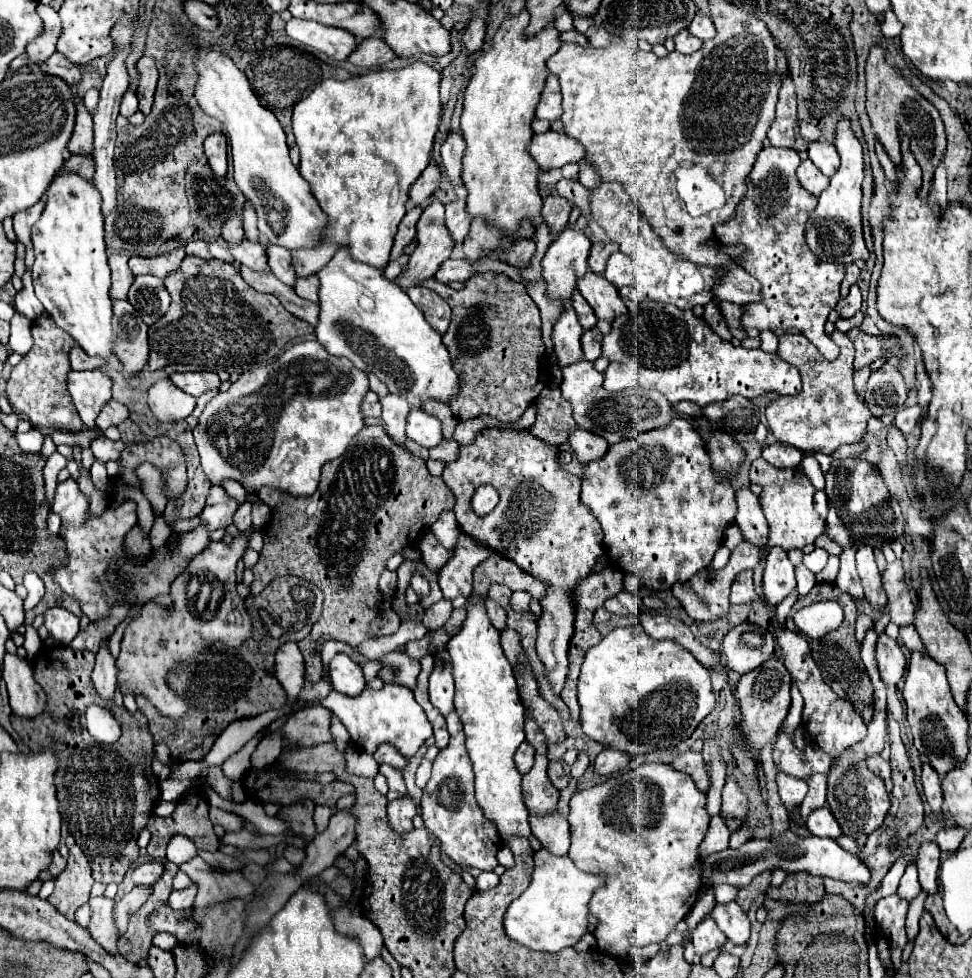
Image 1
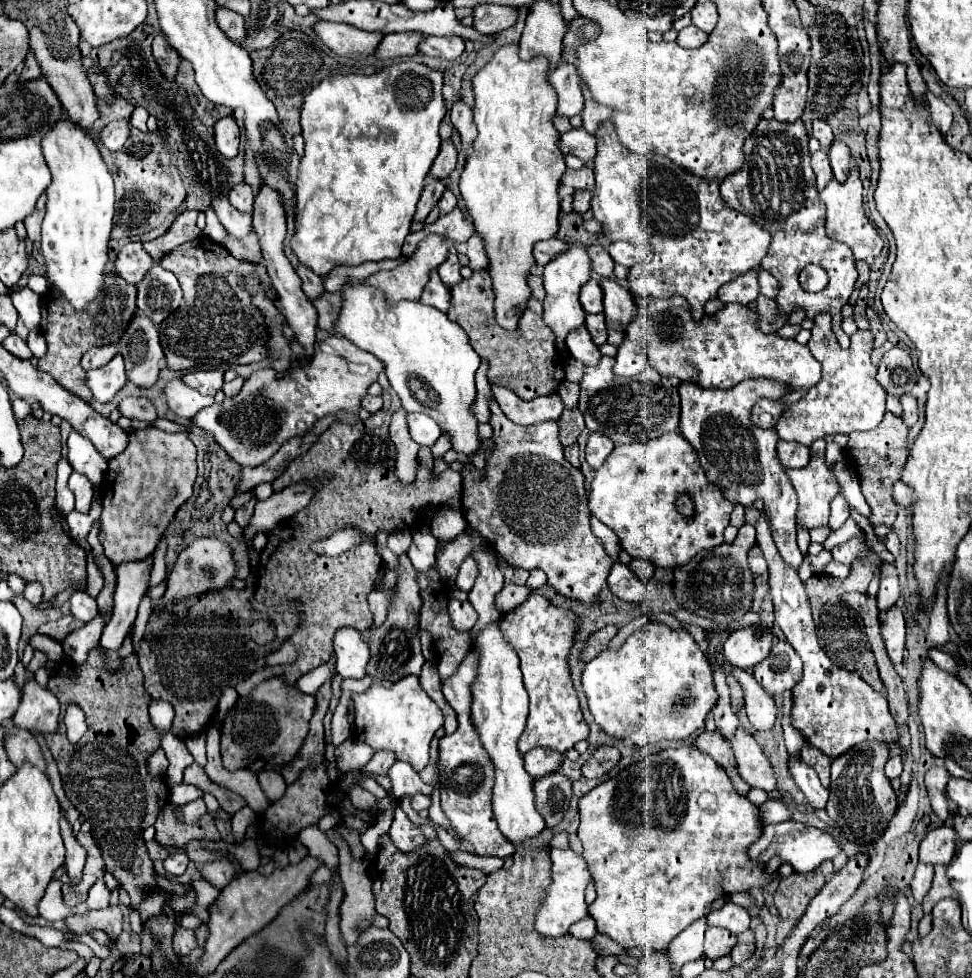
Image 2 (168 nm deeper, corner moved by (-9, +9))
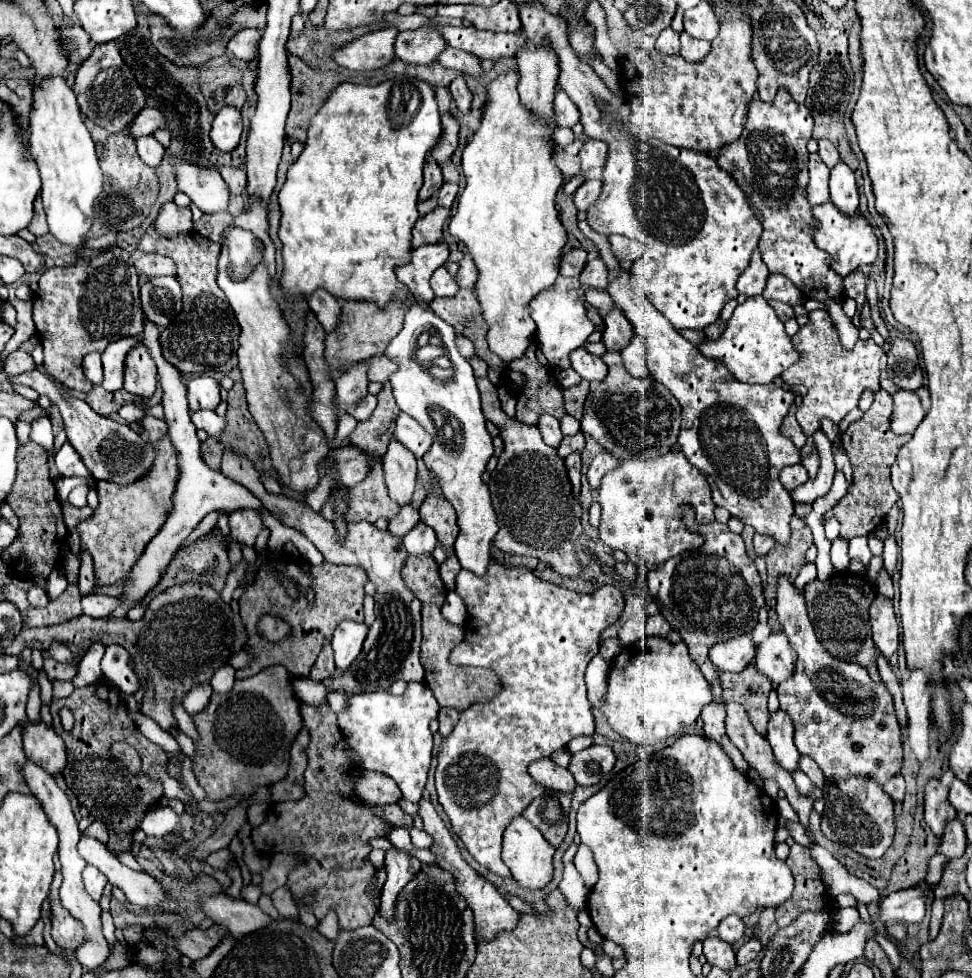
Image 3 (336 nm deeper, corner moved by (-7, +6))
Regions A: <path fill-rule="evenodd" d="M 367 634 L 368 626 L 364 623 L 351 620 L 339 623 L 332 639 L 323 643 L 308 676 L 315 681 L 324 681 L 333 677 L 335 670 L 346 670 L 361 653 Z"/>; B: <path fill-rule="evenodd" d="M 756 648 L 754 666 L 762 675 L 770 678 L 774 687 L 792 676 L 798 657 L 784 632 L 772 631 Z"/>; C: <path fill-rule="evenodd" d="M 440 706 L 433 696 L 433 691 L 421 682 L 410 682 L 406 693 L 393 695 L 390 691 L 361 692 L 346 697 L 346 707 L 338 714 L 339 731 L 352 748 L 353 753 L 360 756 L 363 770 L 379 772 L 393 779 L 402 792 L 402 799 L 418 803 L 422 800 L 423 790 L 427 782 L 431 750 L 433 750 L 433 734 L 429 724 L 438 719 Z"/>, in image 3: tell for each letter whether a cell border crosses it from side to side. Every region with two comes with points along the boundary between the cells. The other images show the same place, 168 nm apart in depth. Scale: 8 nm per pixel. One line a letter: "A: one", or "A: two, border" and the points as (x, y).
A: two, border (330, 641), (333, 655), (336, 669)
B: one
C: one

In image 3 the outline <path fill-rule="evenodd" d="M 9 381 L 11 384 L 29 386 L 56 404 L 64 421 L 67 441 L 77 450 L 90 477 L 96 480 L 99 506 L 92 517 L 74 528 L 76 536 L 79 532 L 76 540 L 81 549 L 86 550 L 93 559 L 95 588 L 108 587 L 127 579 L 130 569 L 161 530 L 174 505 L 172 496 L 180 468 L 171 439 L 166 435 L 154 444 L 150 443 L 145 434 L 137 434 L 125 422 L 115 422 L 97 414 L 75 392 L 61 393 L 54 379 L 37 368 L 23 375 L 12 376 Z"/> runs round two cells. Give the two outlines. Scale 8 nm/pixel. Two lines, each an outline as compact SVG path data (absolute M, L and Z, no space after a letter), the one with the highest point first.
M37 368L23 375L12 376L9 381L11 384L29 386L33 391L49 397L51 402L56 404L64 421L67 441L77 450L83 464L89 470L90 477L94 480L129 485L149 473L154 464L155 453L154 445L147 440L145 434L137 434L121 420L115 422L109 417L97 414L87 402L77 397L75 392L61 393L54 379Z
M168 435L154 442L154 464L149 473L133 484L120 485L112 482L96 481L99 506L92 517L80 522L74 528L80 547L86 550L93 559L95 588L108 587L117 581L127 579L130 569L142 556L145 547L161 530L171 508L173 494L177 485L178 468L177 452Z

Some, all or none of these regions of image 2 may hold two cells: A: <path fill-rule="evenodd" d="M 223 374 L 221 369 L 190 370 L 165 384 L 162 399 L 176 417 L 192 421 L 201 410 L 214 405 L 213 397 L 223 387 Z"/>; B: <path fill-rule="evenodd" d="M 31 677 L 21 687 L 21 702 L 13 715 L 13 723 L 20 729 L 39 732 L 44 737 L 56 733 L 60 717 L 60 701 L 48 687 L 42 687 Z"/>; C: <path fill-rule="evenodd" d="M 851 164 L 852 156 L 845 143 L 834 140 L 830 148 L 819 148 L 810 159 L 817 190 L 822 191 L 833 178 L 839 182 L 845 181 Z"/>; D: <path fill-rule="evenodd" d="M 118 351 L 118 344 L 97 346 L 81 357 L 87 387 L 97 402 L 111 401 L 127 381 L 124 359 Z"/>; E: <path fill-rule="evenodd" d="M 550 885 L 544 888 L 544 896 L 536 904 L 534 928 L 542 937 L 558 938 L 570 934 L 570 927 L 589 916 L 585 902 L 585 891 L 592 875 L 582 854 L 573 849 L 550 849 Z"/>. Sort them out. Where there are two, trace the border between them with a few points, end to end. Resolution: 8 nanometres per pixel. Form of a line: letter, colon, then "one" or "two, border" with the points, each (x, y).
A: two, border (180, 377), (192, 388), (196, 388), (201, 393), (212, 398)
B: one
C: two, border (827, 149), (829, 164), (834, 177)
D: two, border (117, 354), (103, 365), (91, 368), (86, 372)
E: one

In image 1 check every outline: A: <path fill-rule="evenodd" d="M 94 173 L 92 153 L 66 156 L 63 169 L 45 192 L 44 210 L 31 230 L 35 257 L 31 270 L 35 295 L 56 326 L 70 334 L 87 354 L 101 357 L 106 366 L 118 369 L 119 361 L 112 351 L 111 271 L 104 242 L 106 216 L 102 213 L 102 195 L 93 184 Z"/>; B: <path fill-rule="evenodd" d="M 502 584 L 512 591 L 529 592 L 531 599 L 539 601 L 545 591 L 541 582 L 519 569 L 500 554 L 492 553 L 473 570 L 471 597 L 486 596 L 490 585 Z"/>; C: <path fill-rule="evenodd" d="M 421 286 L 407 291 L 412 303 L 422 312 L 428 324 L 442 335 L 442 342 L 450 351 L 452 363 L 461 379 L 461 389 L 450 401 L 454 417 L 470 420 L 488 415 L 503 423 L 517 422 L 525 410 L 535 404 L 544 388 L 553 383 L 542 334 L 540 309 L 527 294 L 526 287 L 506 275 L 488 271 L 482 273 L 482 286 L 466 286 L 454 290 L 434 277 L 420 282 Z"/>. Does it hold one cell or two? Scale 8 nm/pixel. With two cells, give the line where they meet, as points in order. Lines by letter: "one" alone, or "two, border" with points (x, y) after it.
A: two, border (62, 169), (75, 171), (92, 181)
B: one
C: two, border (421, 286), (432, 289), (447, 301), (450, 309), (450, 320), (443, 335)

